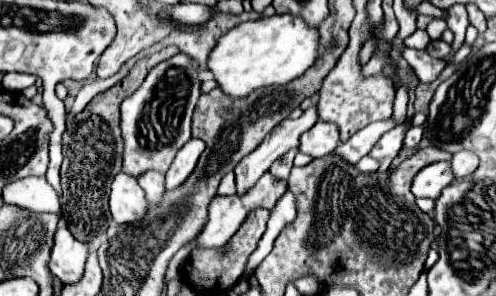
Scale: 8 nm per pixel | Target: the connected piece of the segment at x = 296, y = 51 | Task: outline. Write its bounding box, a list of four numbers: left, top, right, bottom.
[208,14,318,98]

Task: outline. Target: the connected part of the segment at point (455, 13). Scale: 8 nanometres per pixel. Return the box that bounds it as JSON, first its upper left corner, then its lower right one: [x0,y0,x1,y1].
[448,4,468,52]

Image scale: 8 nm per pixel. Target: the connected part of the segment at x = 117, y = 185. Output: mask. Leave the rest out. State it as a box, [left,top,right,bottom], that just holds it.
[110,174,148,224]

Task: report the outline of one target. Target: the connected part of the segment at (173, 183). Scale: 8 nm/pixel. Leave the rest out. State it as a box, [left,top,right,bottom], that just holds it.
[166,138,206,190]

